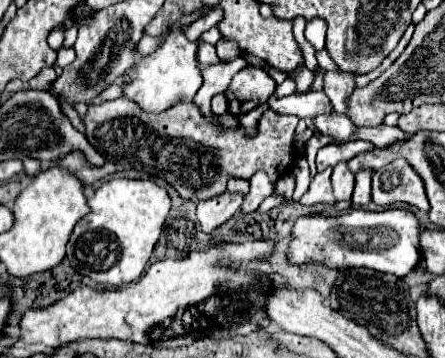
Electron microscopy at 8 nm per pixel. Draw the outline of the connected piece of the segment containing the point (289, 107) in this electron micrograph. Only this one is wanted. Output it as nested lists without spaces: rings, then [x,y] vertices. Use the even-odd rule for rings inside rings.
[[[275,91],[267,101],[268,107],[276,113],[288,113],[296,115],[300,119],[314,119],[320,113],[332,111],[332,105],[324,91],[308,91],[304,95],[288,95],[288,97],[276,97]]]

